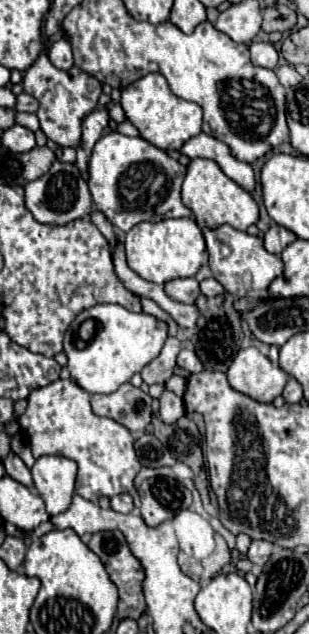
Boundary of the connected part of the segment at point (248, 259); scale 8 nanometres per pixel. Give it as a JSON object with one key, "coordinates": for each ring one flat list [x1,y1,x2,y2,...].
{"coordinates":[[227,224,217,230,203,230,203,236,207,242,208,265,213,278,237,298,247,296,249,292,265,294,269,290,269,284,283,274,283,260,277,254,269,254,263,246,263,240,257,236,239,232]]}

